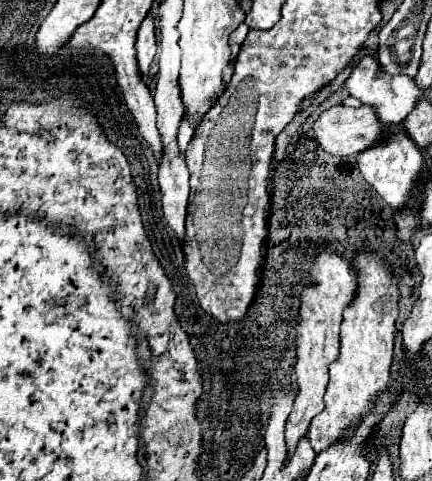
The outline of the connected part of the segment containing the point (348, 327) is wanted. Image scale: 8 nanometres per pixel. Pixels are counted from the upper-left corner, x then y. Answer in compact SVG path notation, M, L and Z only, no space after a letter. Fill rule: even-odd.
M375 254L357 258L357 280L359 290L355 300L349 304L341 324L341 354L329 366L329 386L325 392L325 410L311 420L307 438L313 450L319 454L341 442L347 430L361 422L363 412L369 412L377 396L387 392L391 384L391 362L393 362L393 338L397 320L397 282L391 280L389 270Z

